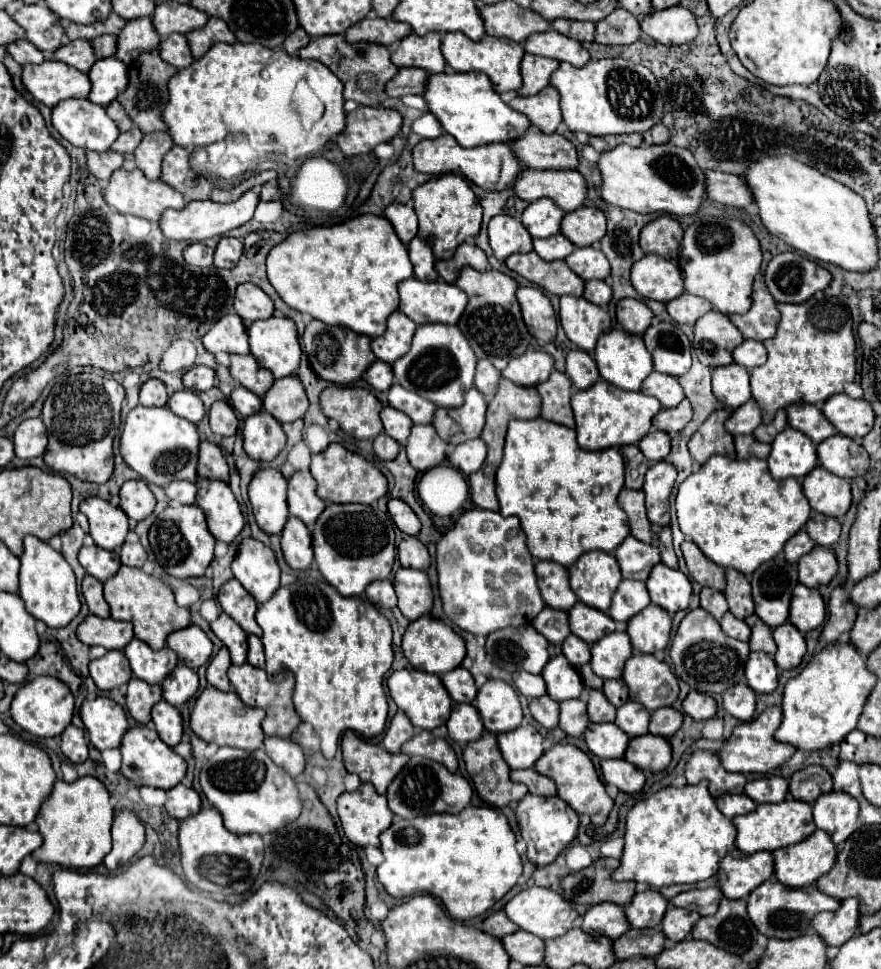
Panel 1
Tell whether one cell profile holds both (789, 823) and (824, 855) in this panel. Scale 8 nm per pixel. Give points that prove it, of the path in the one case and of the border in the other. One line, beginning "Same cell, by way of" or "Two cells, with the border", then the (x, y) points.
Two cells, with the border (771, 853), (786, 846), (799, 844), (802, 840), (806, 840), (808, 836), (811, 836), (817, 829)

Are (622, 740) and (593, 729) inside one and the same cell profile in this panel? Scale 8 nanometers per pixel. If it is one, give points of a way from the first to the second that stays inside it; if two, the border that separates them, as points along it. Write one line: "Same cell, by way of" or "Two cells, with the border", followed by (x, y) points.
Same cell, by way of (607, 732)

